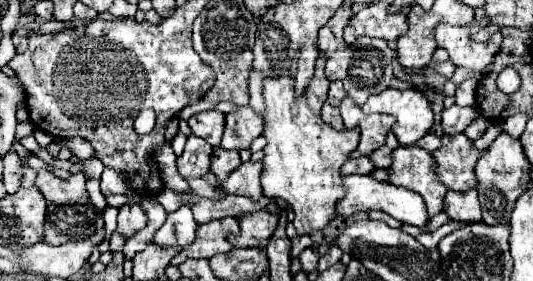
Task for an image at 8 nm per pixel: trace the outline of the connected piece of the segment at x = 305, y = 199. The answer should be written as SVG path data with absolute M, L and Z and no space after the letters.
M284 73L280 77L264 77L262 81L264 91L264 129L262 137L268 141L264 147L264 159L262 159L262 189L266 197L280 197L294 209L294 227L298 235L308 235L314 229L326 227L328 221L334 219L336 203L344 197L342 189L342 175L340 167L350 157L350 153L358 147L358 129L334 129L332 125L324 123L320 115L312 113L306 95L294 93L294 77L290 73Z

